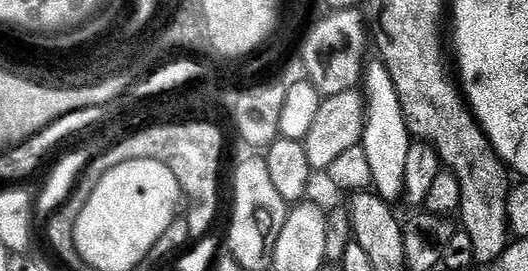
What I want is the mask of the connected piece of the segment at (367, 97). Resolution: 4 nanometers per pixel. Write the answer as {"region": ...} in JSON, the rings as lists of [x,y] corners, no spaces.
{"region":[[[380,60],[368,61],[362,71],[361,95],[364,122],[361,146],[368,159],[372,187],[376,195],[388,202],[398,201],[403,194],[406,159],[413,143],[411,132],[405,126],[400,99],[389,72]]]}

